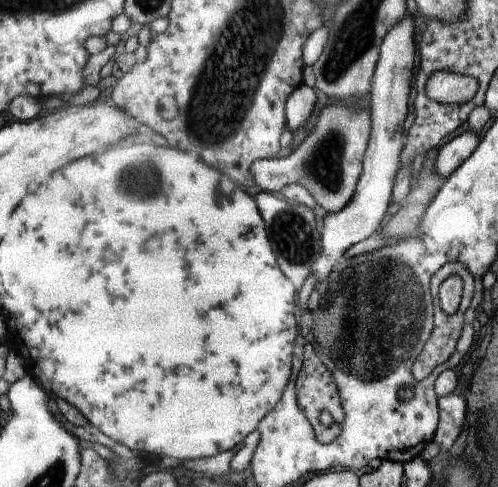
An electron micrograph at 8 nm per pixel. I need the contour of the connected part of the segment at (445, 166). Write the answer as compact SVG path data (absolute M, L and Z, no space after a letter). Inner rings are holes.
M470 130L444 144L438 151L434 162L434 173L442 179L448 179L478 147L478 135Z

